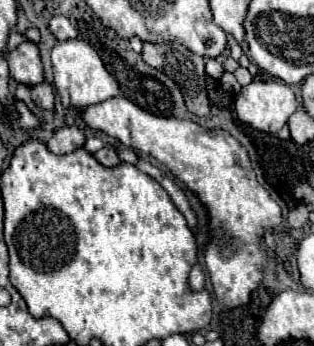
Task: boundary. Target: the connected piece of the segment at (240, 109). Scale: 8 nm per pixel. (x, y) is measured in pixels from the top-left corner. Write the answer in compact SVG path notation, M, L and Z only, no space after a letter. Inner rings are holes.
M251 81L235 101L237 117L265 133L277 133L295 109L297 97L283 81Z

